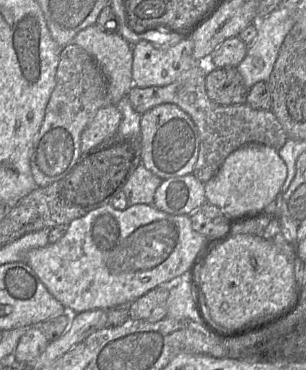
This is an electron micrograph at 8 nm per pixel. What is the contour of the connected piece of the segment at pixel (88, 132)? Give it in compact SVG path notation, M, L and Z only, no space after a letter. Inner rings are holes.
M115 105L100 108L81 134L80 150L84 154L118 132L121 113Z

